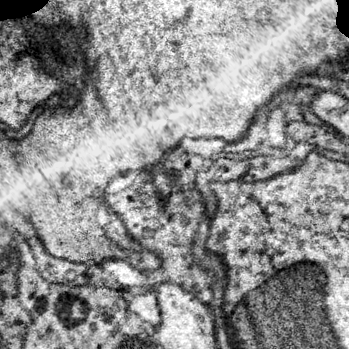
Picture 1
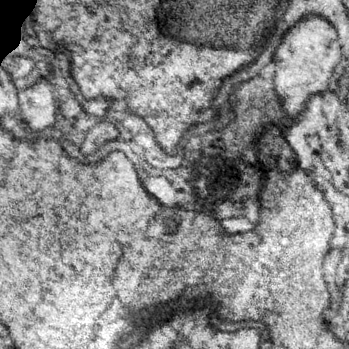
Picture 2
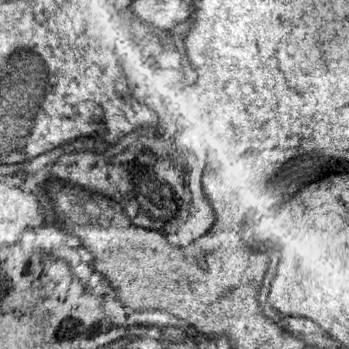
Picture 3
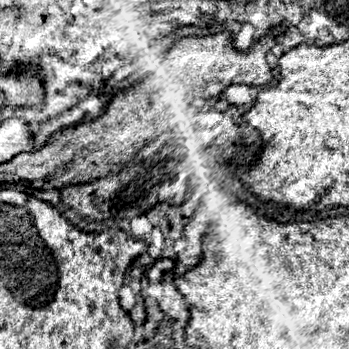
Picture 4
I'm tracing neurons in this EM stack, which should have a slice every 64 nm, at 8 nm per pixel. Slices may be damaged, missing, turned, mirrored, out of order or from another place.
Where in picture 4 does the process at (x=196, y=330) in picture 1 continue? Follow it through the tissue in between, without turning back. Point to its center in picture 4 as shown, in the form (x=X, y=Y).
(x=5, y=141)

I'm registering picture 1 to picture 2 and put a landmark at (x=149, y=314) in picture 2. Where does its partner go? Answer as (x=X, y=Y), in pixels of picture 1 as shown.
(x=100, y=65)

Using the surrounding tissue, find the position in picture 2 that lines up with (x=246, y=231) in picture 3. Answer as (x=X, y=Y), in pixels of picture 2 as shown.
(x=213, y=283)

